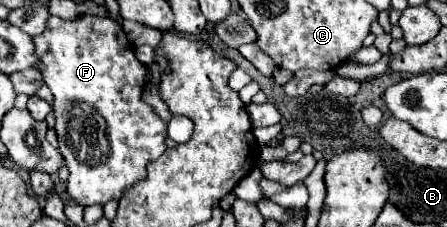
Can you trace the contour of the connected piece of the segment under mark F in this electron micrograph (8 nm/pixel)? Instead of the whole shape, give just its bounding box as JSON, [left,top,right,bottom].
[33,17,167,205]

